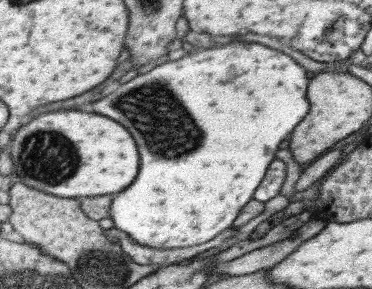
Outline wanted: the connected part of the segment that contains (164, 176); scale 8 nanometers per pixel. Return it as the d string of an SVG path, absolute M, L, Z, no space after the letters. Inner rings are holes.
M228 43L224 47L214 47L214 49L204 49L198 53L192 53L188 57L176 59L176 61L166 61L158 67L154 67L152 71L138 75L122 85L116 87L116 91L108 93L104 99L100 99L98 103L92 103L92 111L98 111L100 115L106 115L108 119L120 123L122 127L126 127L126 131L132 135L132 139L136 141L138 147L138 175L134 177L134 181L120 193L113 195L111 204L109 205L109 218L112 220L113 228L123 231L125 235L131 237L138 245L147 245L148 247L160 247L161 249L178 249L179 247L192 247L206 243L213 237L232 227L232 221L236 219L236 215L240 213L240 209L252 199L256 186L260 183L268 164L274 159L275 151L282 147L286 135L292 131L292 127L296 123L300 123L300 119L306 115L308 111L308 101L306 101L306 85L308 85L308 77L306 71L294 63L294 59L290 59L288 55L280 53L280 51L270 51L262 45L250 43ZM158 151L186 151L180 155L172 155L172 157L164 157Z

